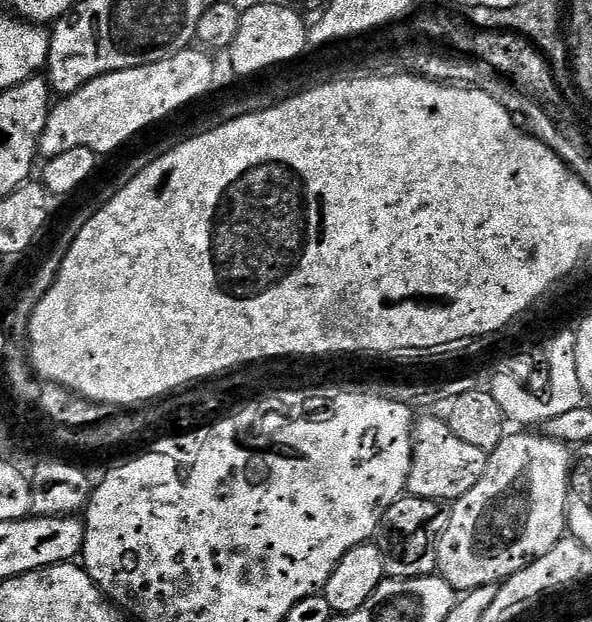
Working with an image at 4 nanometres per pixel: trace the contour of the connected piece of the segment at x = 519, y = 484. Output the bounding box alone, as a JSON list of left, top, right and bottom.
[436,432,573,592]

